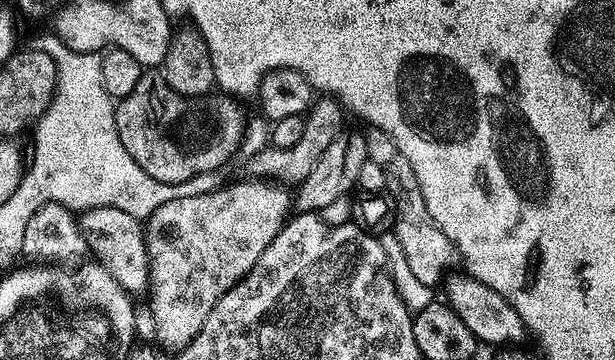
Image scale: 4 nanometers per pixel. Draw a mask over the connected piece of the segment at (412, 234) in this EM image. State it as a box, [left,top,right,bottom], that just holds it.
[367,128,458,288]

